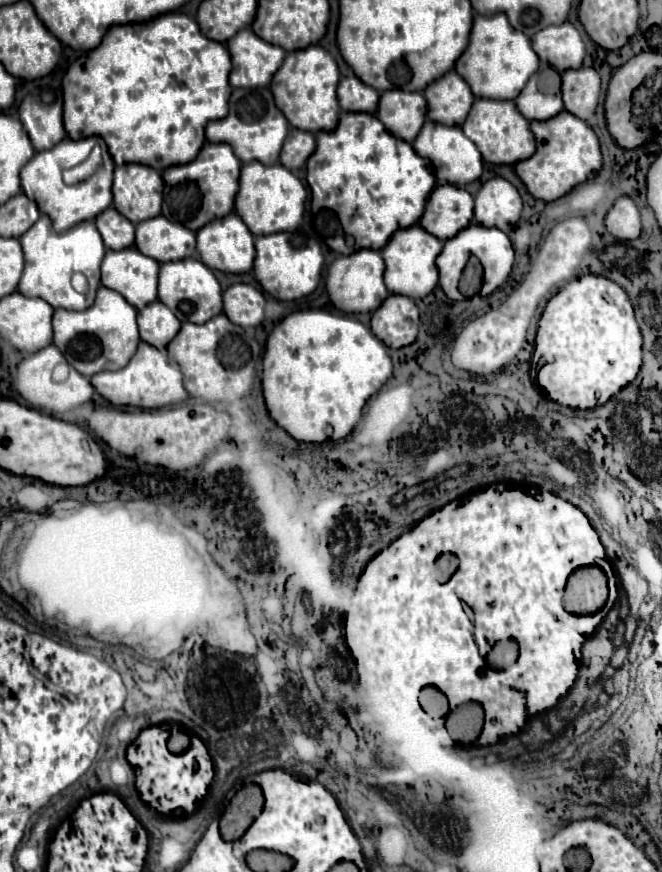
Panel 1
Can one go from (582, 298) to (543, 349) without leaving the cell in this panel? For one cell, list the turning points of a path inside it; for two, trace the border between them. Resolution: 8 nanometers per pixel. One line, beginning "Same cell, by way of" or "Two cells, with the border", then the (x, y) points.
Same cell, by way of (543, 340)

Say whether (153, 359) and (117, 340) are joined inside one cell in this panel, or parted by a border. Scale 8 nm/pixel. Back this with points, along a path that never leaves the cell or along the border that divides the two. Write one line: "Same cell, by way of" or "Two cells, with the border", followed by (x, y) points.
Two cells, with the border (90, 379), (91, 376), (99, 372), (117, 371), (127, 366), (142, 341)

